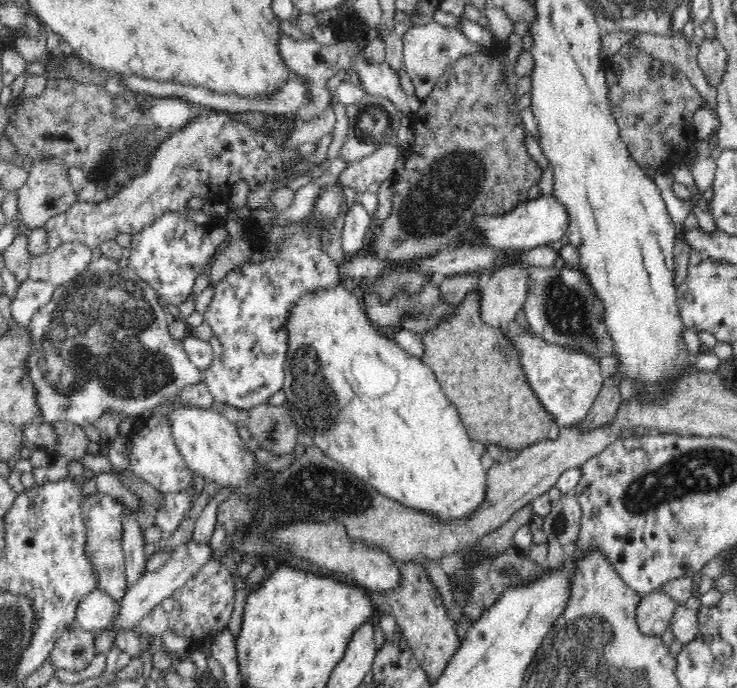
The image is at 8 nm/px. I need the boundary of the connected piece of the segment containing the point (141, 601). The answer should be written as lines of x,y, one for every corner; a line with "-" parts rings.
193,539
178,546
172,551
170,558
157,570
146,572
133,585
127,587
125,595
119,600
119,610
113,618
113,622
106,629
97,632
95,638
95,654
96,656
105,655
114,646
114,637
117,633
125,631
134,631
141,622
142,618
154,608
161,604
164,598
171,598
173,592
184,586
184,583
204,566
208,561
215,560
216,557
212,552
209,543
207,545
198,545

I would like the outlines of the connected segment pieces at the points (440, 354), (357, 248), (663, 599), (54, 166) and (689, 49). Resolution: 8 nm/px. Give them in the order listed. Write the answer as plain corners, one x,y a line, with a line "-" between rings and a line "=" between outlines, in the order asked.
472,289
459,307
438,326
428,329
422,336
424,353
422,362
428,365
442,388
442,393
459,413
470,440
481,452
492,447
504,447
508,451
522,450
537,442
554,440
559,433
559,425
549,414
536,393
530,387
519,360
519,352
504,337
504,331
488,325
480,317
480,291
=
356,201
345,214
341,247
345,256
356,256
364,248
364,236
370,227
371,216
=
656,589
641,597
636,610
636,621
644,635
660,636
670,627
672,614
680,604
668,594
=
44,157
36,161
28,171
26,182
16,190
19,220
32,230
39,230
48,218
66,212
77,200
74,189
66,178
66,170
60,166
60,157
=
683,31
682,33
674,32
672,36
639,32
631,44
682,69
703,98
706,108
716,111
717,87
710,86
706,80
697,61
699,48
693,39
691,43
684,39

